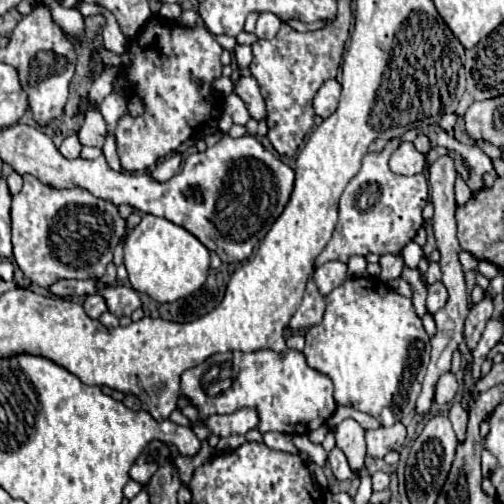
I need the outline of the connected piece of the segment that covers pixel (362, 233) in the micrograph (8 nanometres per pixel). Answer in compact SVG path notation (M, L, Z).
M391 140L381 152L369 152L363 158L359 174L347 184L339 200L339 222L335 226L333 238L325 250L315 260L315 268L329 260L347 262L351 256L373 254L399 254L409 240L415 238L417 230L423 226L423 206L429 200L429 184L423 174L415 176L397 176L389 170L387 160L397 148L397 142Z

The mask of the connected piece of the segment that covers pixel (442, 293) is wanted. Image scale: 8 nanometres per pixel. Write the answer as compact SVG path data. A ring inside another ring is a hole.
M441 282L427 286L427 310L431 314L435 314L439 308L443 308L445 302L447 302L447 290Z

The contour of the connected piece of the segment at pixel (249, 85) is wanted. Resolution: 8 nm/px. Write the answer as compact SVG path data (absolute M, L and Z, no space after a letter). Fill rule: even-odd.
M249 74L239 76L239 80L235 84L235 94L245 102L249 114L255 120L265 118L265 102L263 102L263 96L259 92L259 84L253 76L249 76Z

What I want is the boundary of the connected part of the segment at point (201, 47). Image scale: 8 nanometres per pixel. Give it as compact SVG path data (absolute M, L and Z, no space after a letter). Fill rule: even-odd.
M151 18L141 34L129 44L129 52L123 58L115 56L109 50L95 54L95 60L123 68L121 78L117 78L115 90L133 86L135 92L143 94L143 102L147 106L143 116L131 118L129 114L125 114L117 124L117 150L125 172L149 172L161 158L169 156L179 148L181 142L185 142L193 134L197 122L201 128L201 114L205 114L205 124L209 120L217 120L219 100L211 102L207 98L215 98L209 90L209 84L213 78L221 76L221 52L223 48L203 24L191 30L179 24L171 26L159 18ZM195 78L201 80L203 86L197 86L193 82Z

